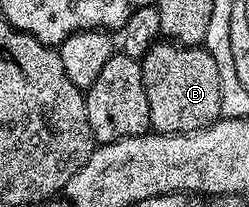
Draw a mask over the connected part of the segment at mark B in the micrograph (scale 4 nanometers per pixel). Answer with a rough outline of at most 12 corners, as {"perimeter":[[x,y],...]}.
{"perimeter":[[157,42],[140,58],[150,127],[220,119],[206,47]]}

